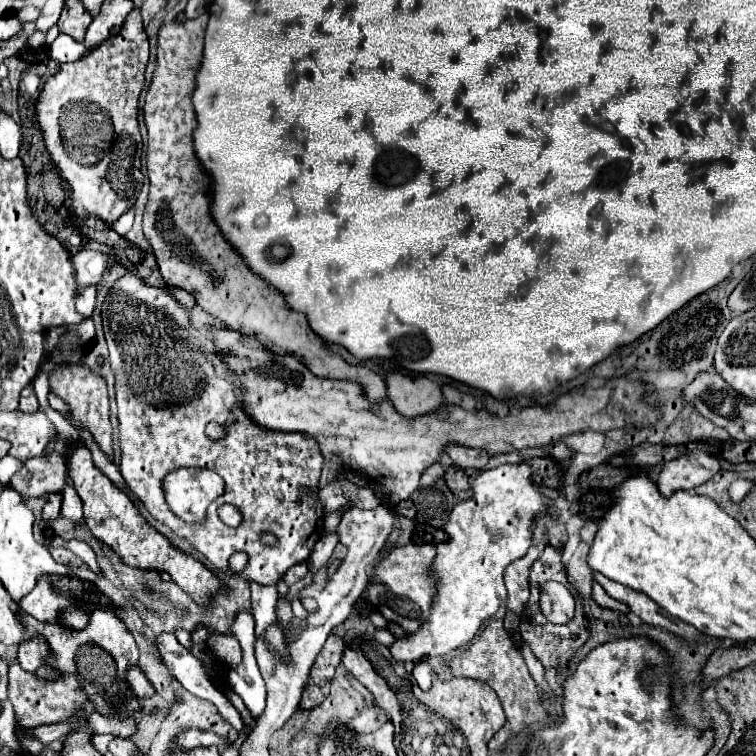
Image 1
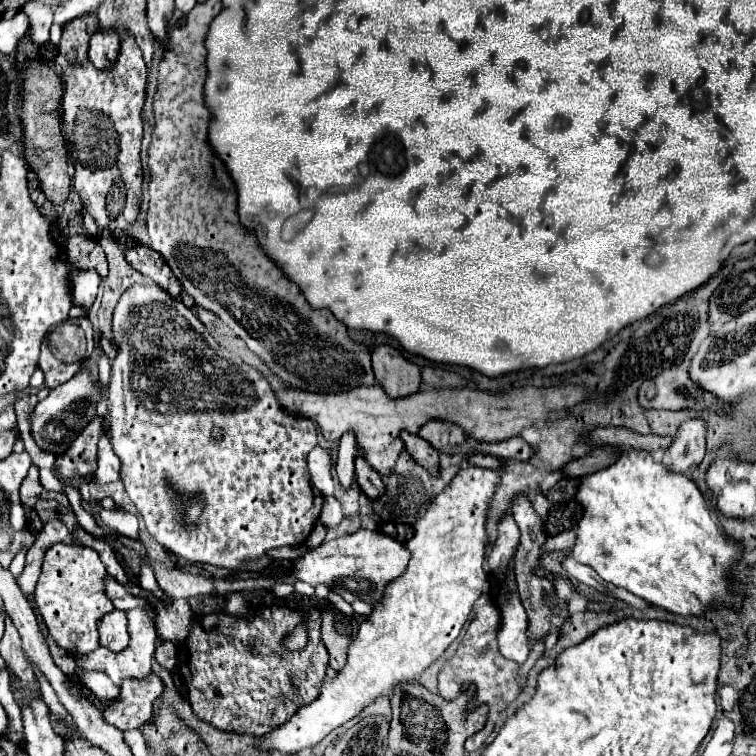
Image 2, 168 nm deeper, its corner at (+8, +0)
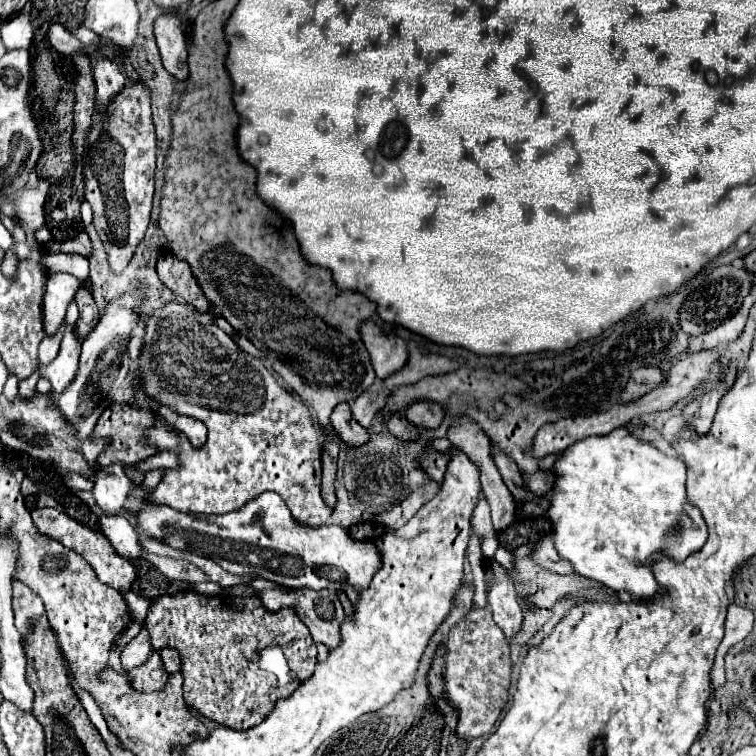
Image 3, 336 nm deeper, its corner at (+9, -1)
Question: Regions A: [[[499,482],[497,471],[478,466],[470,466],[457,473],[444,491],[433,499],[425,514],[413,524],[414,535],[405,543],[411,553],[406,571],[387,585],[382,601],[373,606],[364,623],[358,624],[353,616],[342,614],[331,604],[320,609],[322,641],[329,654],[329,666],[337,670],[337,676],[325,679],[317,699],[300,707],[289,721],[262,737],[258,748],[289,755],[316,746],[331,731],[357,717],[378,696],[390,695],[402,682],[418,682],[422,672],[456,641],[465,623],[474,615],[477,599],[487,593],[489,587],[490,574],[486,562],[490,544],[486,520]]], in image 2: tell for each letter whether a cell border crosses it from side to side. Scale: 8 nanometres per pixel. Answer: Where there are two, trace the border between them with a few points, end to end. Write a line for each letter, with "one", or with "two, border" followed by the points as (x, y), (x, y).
A: two, border (359, 624), (348, 644), (345, 665), (337, 670)

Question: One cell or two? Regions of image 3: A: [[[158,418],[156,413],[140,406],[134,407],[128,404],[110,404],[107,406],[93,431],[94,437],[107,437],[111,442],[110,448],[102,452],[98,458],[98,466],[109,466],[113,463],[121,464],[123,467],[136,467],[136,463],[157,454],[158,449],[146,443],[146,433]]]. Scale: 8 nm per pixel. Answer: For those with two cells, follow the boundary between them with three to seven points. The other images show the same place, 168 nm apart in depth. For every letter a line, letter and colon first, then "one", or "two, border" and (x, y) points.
A: one

